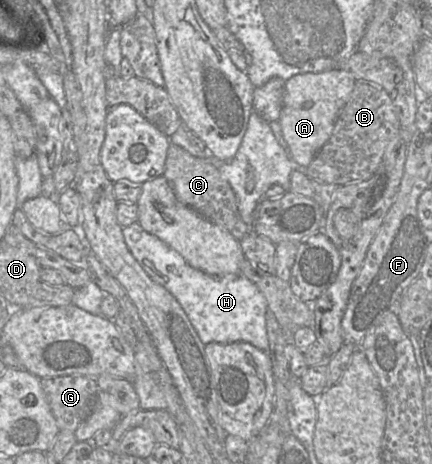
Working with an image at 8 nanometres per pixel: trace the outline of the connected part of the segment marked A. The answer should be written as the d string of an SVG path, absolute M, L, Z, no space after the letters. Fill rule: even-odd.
M339 68L320 73L297 74L285 82L283 105L278 121L289 153L299 165L307 168L317 152L329 140L355 82L352 75Z

